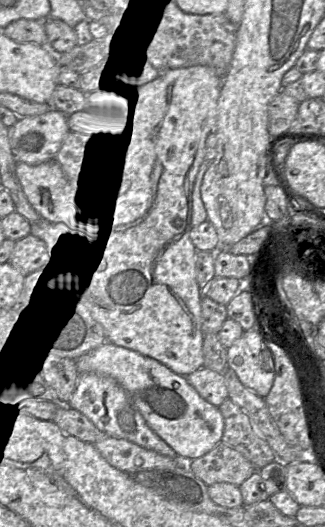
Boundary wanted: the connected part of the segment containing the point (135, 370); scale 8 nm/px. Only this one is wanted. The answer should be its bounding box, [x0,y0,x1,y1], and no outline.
[76,342,224,459]

